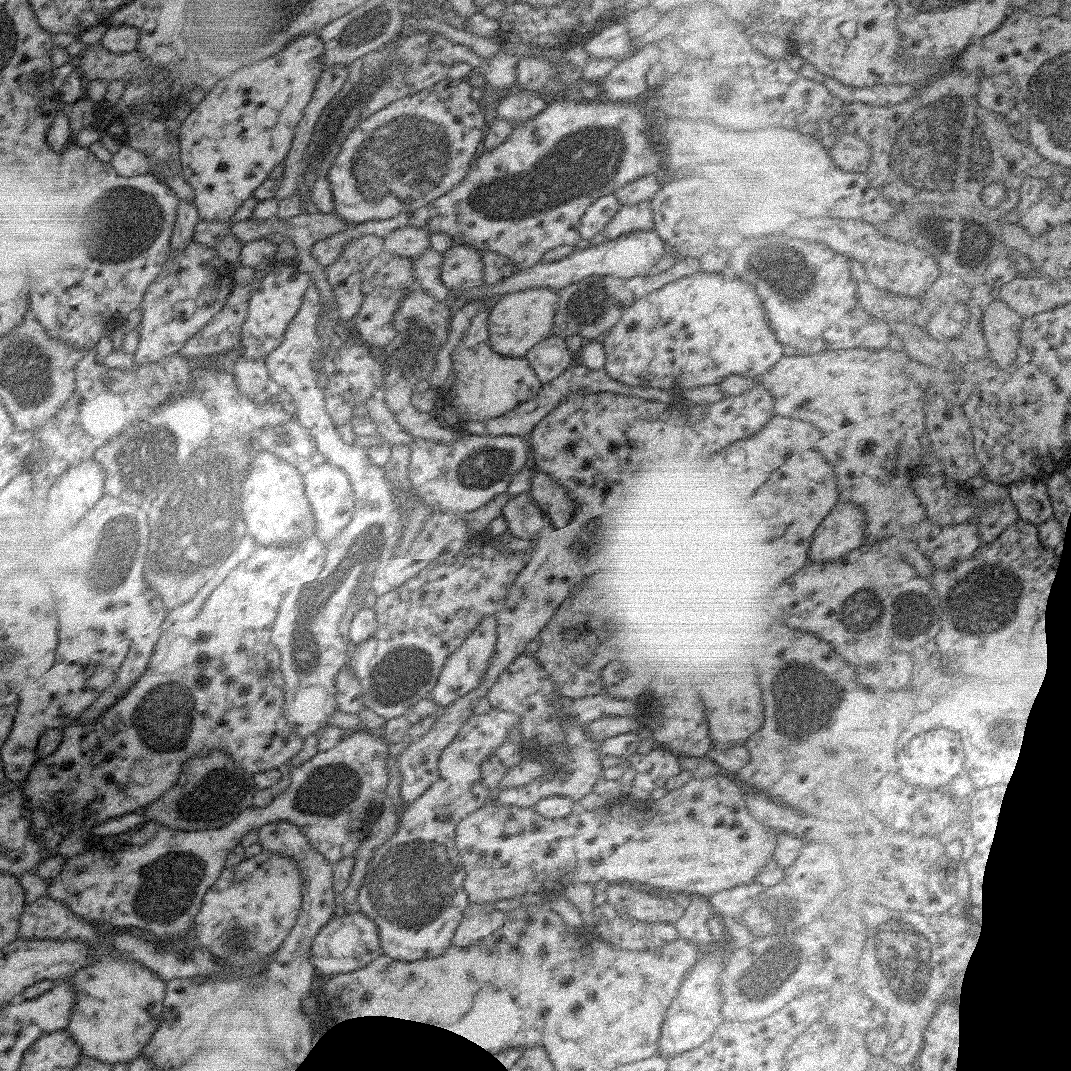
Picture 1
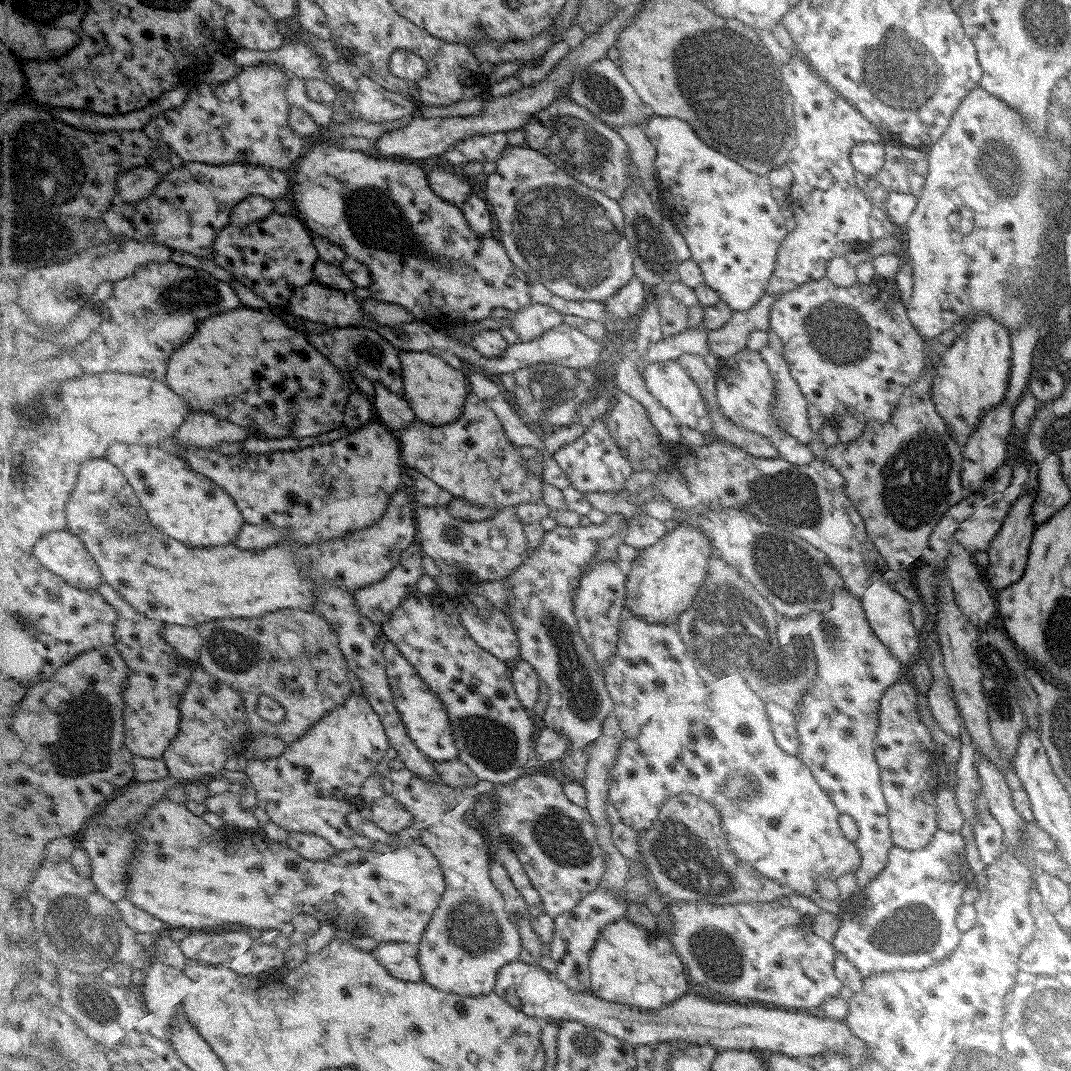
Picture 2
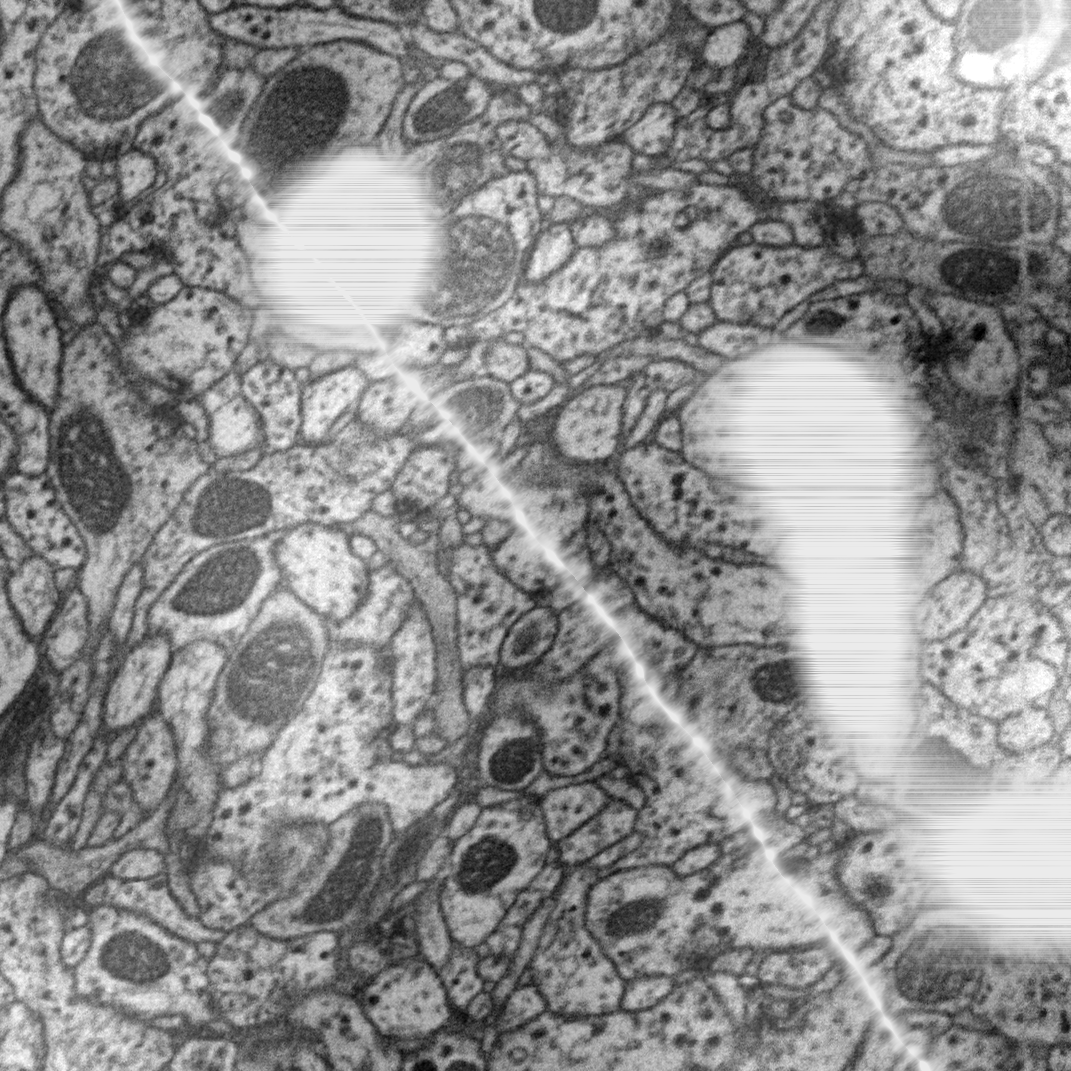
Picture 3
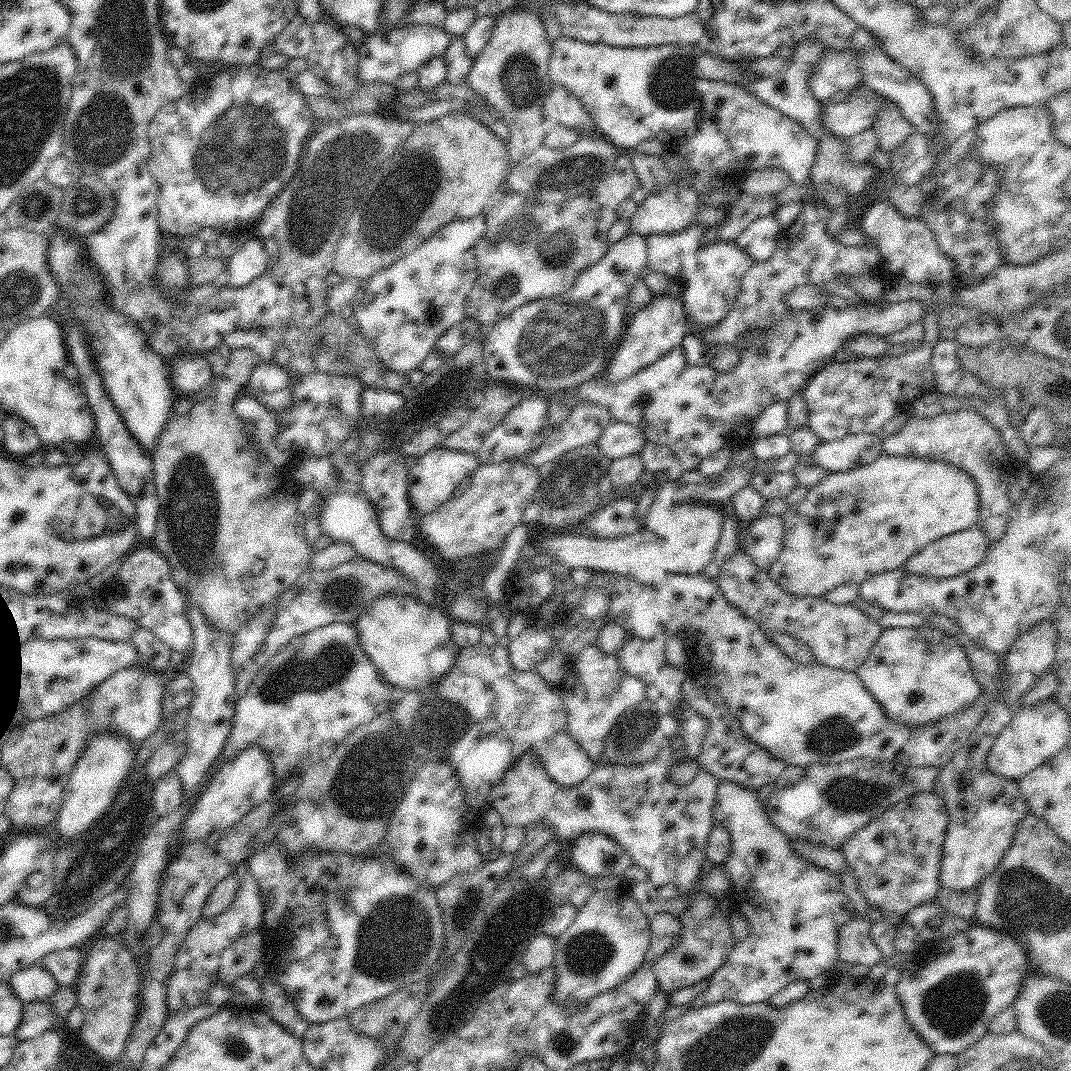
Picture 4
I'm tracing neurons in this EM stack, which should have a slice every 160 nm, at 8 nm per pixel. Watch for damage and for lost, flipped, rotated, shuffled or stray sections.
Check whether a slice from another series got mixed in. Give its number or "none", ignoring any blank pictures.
none

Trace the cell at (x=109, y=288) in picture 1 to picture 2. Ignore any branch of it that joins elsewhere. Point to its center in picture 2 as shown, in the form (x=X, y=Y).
(x=851, y=350)

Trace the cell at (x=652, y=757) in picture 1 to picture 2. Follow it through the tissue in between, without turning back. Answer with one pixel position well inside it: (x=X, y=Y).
(x=228, y=805)

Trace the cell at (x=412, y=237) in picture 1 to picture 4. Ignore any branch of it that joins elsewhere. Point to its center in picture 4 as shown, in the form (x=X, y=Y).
(x=616, y=440)

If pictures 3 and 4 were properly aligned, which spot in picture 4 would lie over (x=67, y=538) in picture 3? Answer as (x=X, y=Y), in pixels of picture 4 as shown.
(x=175, y=618)

